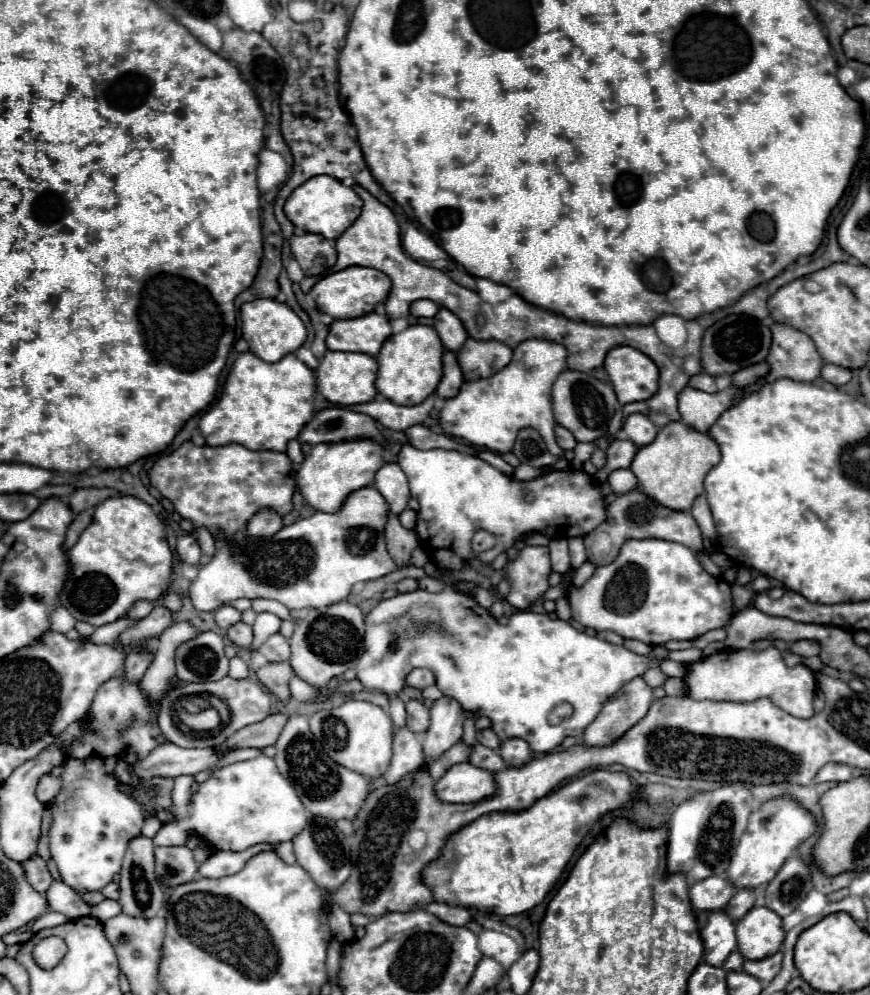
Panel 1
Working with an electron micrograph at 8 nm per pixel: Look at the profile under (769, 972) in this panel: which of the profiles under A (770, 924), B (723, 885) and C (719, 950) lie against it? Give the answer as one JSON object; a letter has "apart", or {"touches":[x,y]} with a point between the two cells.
{"A":{"touches":[763,957]},"B":"apart","C":"apart"}

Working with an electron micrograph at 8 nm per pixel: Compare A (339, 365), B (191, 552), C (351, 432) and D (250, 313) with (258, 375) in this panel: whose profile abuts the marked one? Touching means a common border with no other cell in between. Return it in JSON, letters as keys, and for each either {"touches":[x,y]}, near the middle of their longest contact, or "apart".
{"A":{"touches":[316,381]},"B":"apart","C":{"touches":[305,425]},"D":{"touches":[269,360]}}

